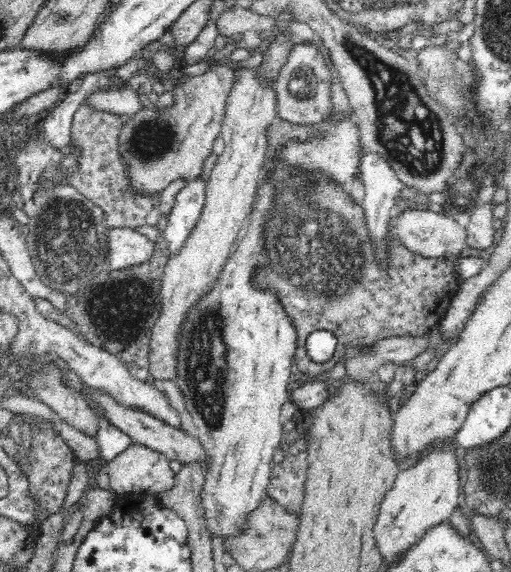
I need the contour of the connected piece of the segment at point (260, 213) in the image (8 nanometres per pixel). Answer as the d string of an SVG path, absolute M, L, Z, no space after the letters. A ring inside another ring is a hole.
M270 182L261 183L258 188L258 195L255 199L254 207L251 209L251 213L248 215L248 221L242 233L239 235L239 239L235 243L234 249L229 255L229 259L223 265L220 277L215 281L214 287L207 293L189 312L186 321L182 324L180 346L178 348L177 355L177 377L176 384L183 394L185 401L185 409L191 415L191 419L196 427L198 427L199 442L204 446L204 454L206 454L205 463L205 479L204 485L202 485L202 493L198 497L198 501L202 504L202 515L206 520L206 532L210 535L218 535L224 540L224 547L226 549L226 541L232 539L232 536L238 536L240 533L244 533L248 529L249 515L261 505L263 499L266 497L267 488L270 485L270 476L272 473L272 459L274 459L274 451L278 448L280 443L280 437L282 437L282 427L284 421L281 417L282 404L288 401L288 385L293 378L290 372L292 357L294 357L295 350L297 347L296 343L296 330L290 322L290 318L286 316L278 296L272 295L270 290L260 291L256 288L252 288L250 284L250 275L252 275L252 269L256 265L262 265L266 263L268 258L264 256L264 246L262 246L262 227L264 227L264 217L268 215L268 210L271 209L271 200L273 199L273 190L270 186Z

